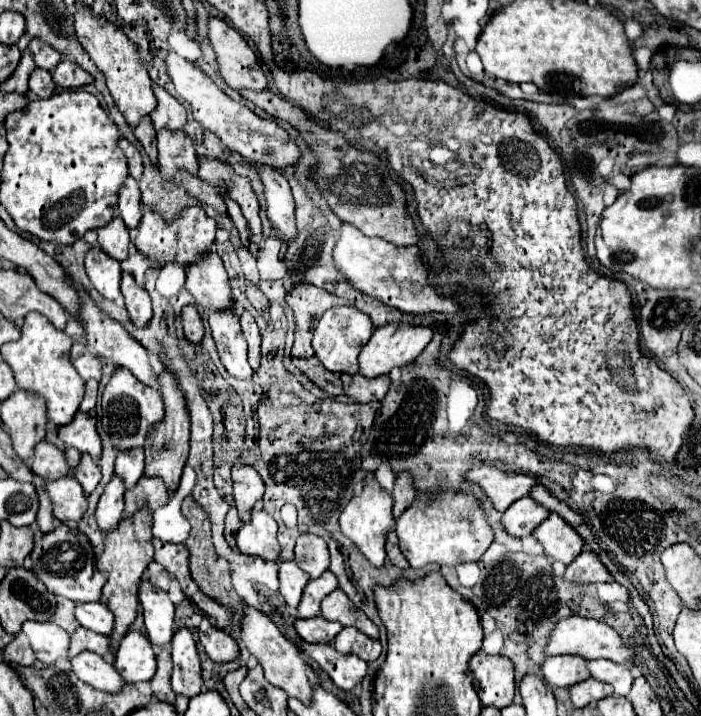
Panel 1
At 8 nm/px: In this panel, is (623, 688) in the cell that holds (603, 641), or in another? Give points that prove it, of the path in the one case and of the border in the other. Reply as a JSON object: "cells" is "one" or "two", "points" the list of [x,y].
{"cells":"two","points":[[589,661],[597,660],[598,658],[607,658],[608,660],[613,660],[618,664],[622,664]]}

